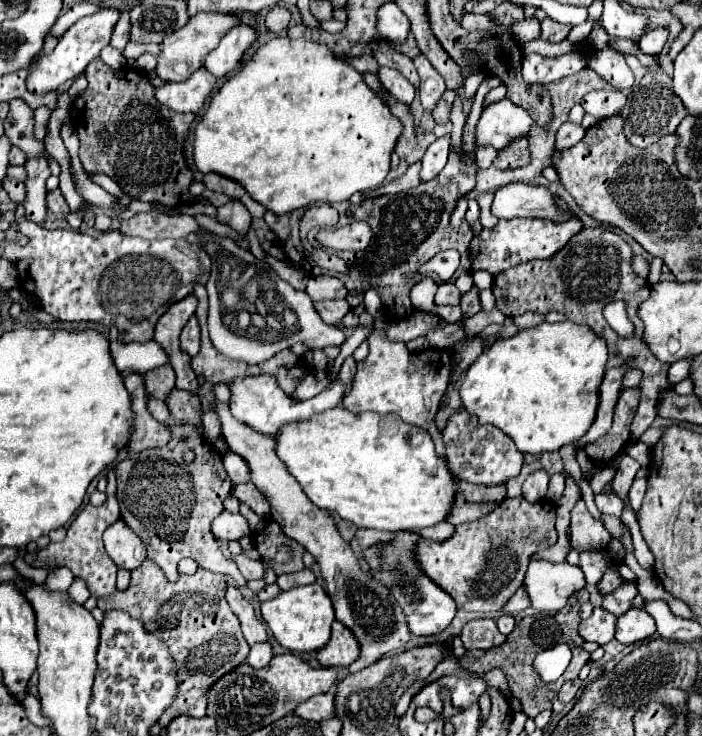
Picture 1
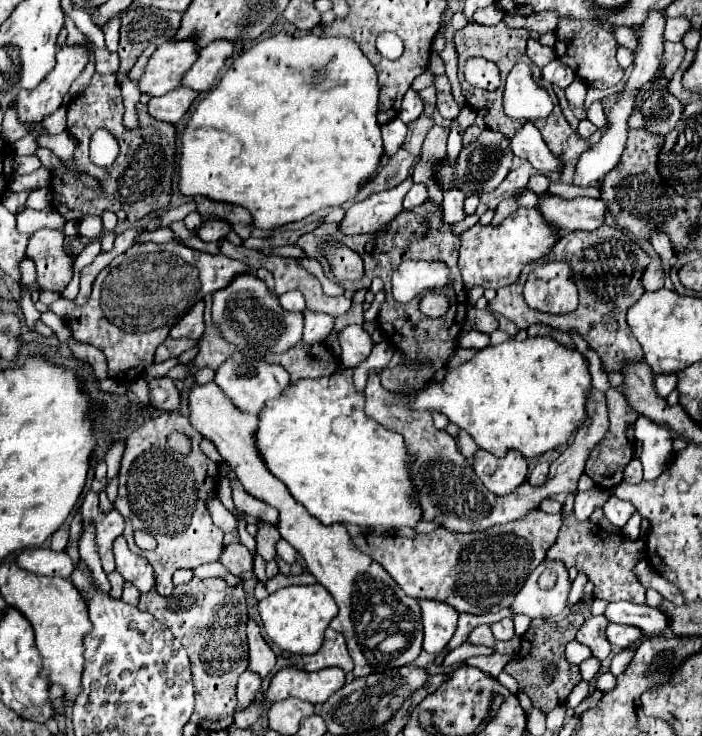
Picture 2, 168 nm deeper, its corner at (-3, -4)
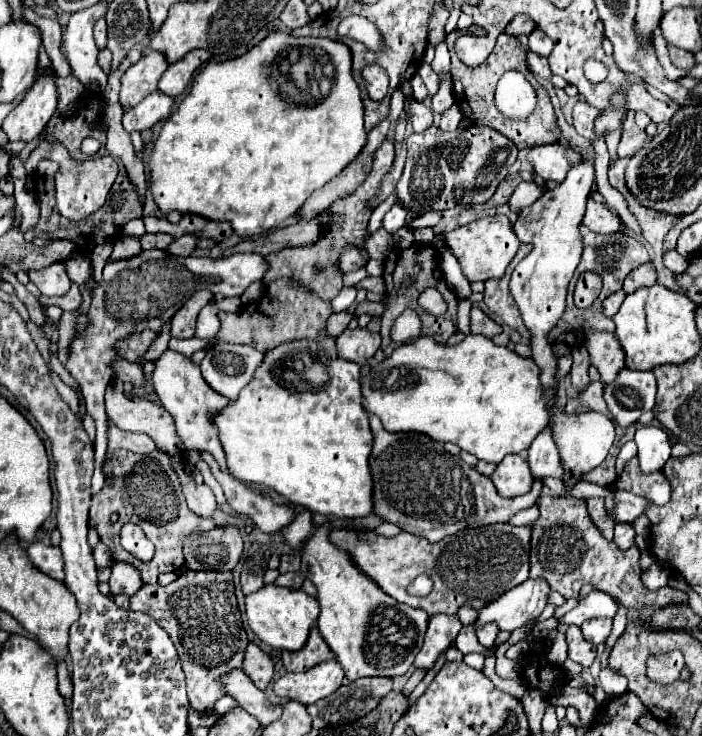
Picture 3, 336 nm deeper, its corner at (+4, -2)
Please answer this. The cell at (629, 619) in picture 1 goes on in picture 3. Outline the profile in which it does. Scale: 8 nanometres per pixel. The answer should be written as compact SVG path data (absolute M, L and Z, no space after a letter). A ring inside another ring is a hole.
M608 618L588 620L588 622L584 622L580 628L582 628L584 638L586 638L588 642L600 646L600 644L606 642L606 638L608 638L610 632L612 632L612 620L608 620Z

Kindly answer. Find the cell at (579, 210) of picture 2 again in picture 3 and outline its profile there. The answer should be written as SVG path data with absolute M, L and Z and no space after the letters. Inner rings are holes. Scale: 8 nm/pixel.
M588 200L586 206L586 216L582 220L582 224L592 230L592 232L600 232L600 234L610 234L610 232L620 232L618 228L618 216L614 212L610 212L606 208L606 204L596 202L596 200Z

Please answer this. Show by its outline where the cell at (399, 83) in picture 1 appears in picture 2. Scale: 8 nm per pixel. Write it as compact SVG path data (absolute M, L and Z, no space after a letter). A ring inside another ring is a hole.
M407 90L407 96L403 98L403 106L401 106L401 112L399 112L399 118L409 124L413 120L417 120L419 116L423 114L423 100L417 92L413 90Z

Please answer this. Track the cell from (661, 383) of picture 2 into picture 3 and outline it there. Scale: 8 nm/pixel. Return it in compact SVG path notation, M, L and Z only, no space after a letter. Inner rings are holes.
M624 368L612 384L604 388L606 404L620 426L628 426L640 414L654 408L656 376L652 372L636 372Z

